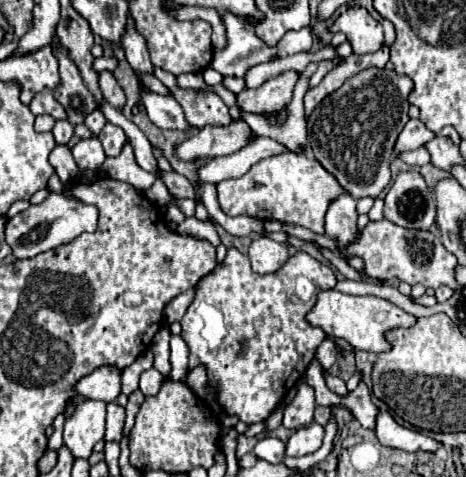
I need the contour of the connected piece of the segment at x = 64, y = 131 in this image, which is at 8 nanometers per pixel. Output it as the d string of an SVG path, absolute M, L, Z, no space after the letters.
M57 120L53 126L53 136L57 144L67 144L73 136L73 126L69 124L69 120Z

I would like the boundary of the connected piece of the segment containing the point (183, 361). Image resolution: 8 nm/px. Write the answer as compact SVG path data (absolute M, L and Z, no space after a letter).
M171 334L171 372L169 372L169 380L181 380L181 370L187 370L187 356L189 356L189 348L187 344L181 340L181 336Z

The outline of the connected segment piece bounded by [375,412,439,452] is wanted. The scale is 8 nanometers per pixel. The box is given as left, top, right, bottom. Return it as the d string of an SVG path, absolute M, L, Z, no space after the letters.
M379 412L375 418L375 436L383 446L399 448L405 452L435 452L439 444L419 430L399 426L389 412Z

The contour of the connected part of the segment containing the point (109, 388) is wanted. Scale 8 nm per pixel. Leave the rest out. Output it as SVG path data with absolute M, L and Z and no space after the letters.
M113 366L97 368L93 374L77 382L77 392L91 400L113 402L121 394L121 370Z

